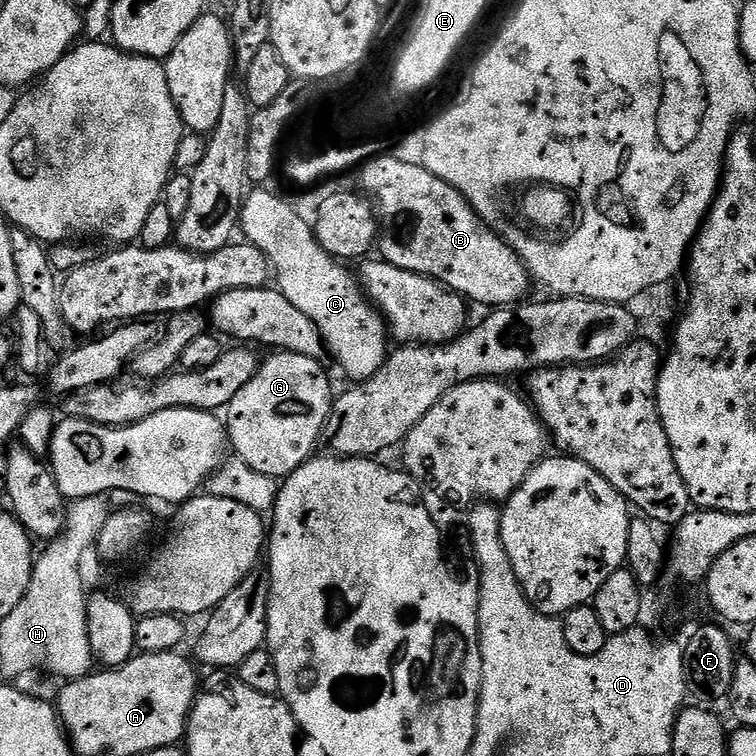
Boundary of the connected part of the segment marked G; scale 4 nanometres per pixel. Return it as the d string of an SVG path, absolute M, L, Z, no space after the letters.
M277 351L268 361L257 367L254 378L234 394L227 406L226 440L235 455L251 470L275 478L286 478L294 470L298 470L308 460L313 459L322 440L324 423L332 409L334 391L328 376L323 372L321 361L311 360L302 354Z

